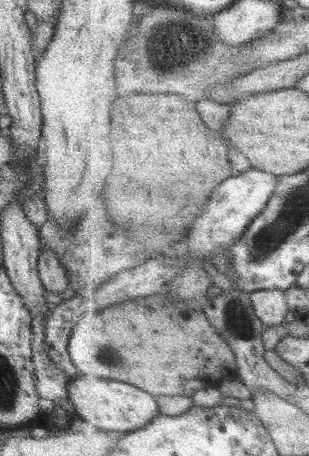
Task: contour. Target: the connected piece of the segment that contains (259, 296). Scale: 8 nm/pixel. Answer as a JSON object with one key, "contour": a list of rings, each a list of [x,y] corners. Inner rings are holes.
{"contour":[[[259,290],[252,293],[251,298],[259,318],[267,327],[286,324],[291,306],[285,290]]]}

